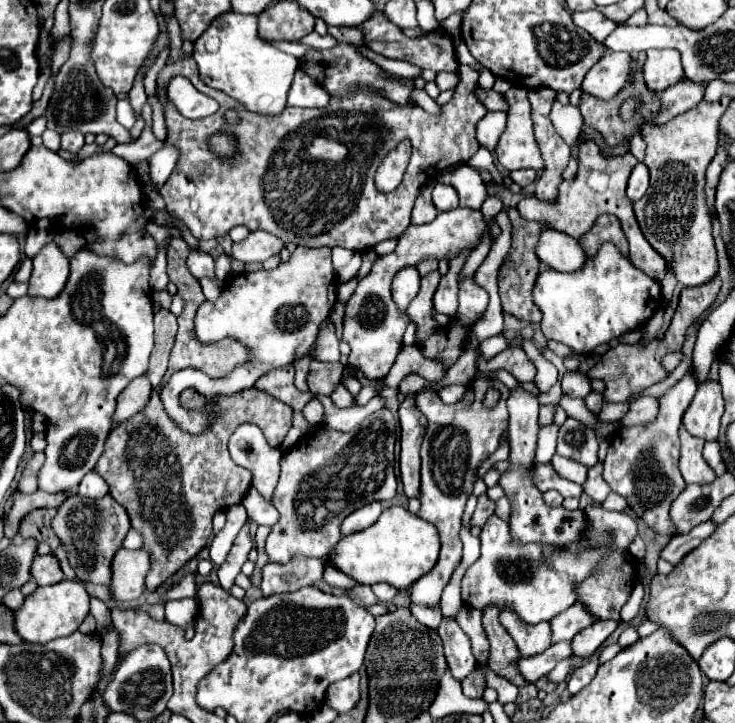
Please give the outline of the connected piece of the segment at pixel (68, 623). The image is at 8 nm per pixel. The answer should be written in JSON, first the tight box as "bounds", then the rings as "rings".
{"bounds":[14,581,90,643],"rings":[[[60,581],[56,585],[38,587],[32,595],[24,599],[22,607],[14,611],[14,629],[26,643],[48,643],[56,637],[68,637],[88,615],[88,605],[90,595],[78,581]]]}

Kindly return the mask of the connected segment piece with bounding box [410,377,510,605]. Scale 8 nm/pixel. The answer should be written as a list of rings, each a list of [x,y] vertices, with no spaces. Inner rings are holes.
[[[474,379],[474,385],[466,387],[466,393],[460,401],[446,405],[434,391],[420,391],[416,395],[418,409],[428,417],[428,429],[422,441],[422,485],[420,485],[420,511],[418,517],[432,523],[440,535],[440,557],[428,575],[422,575],[410,587],[410,601],[420,605],[436,605],[440,601],[442,589],[450,581],[454,567],[460,563],[462,557],[462,543],[460,543],[460,519],[466,507],[466,501],[472,493],[472,485],[478,479],[478,467],[486,461],[500,445],[502,433],[508,429],[508,395],[510,389],[500,383],[498,379]],[[488,387],[496,387],[502,397],[494,409],[486,409],[482,405],[484,393]]]

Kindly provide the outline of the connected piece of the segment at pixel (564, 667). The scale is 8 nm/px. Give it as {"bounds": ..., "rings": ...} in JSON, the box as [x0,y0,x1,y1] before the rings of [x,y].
{"bounds":[546,659,570,683],"rings":[[[564,659],[564,661],[560,661],[560,665],[554,667],[554,671],[546,679],[548,679],[548,683],[560,683],[566,679],[568,671],[570,671],[570,659]]]}

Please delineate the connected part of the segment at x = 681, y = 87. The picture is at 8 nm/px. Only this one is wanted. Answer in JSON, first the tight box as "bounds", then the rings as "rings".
{"bounds":[646,79,704,127],"rings":[[[682,79],[680,83],[656,93],[656,97],[660,99],[660,111],[656,115],[652,115],[646,123],[654,125],[654,127],[662,127],[676,115],[692,109],[704,97],[704,85]]]}

